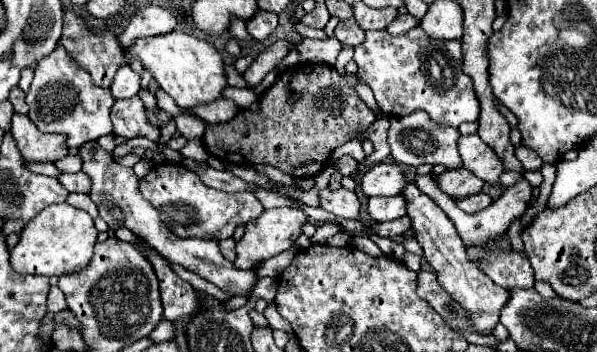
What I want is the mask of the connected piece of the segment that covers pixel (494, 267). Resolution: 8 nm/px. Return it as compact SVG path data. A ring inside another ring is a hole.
M495 250L477 262L477 268L485 272L497 286L511 288L533 288L533 268L527 256L517 250Z

